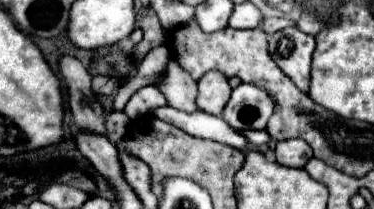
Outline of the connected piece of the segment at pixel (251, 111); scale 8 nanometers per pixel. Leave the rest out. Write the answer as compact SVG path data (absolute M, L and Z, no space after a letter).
M239 84L221 118L235 130L265 130L269 116L273 114L273 102L271 98L257 86L251 84Z

